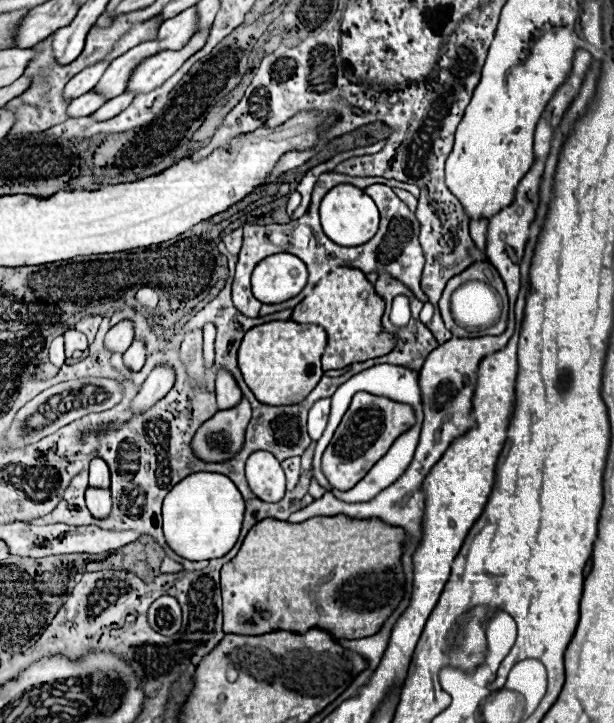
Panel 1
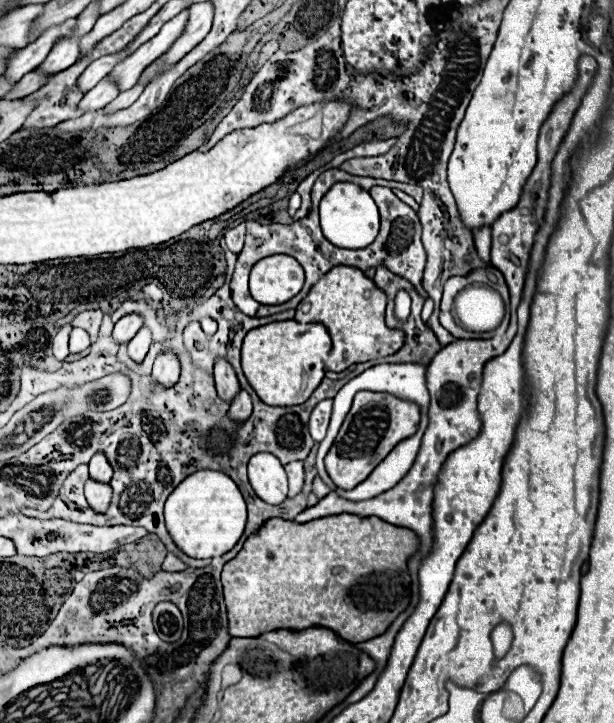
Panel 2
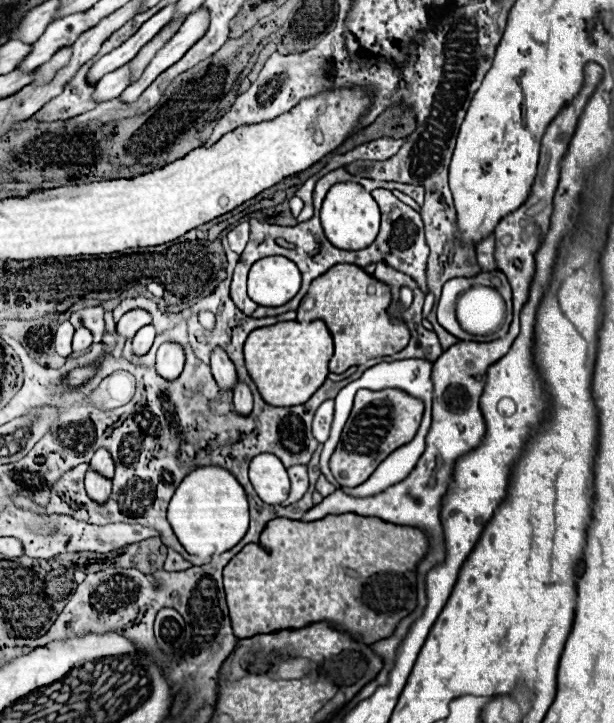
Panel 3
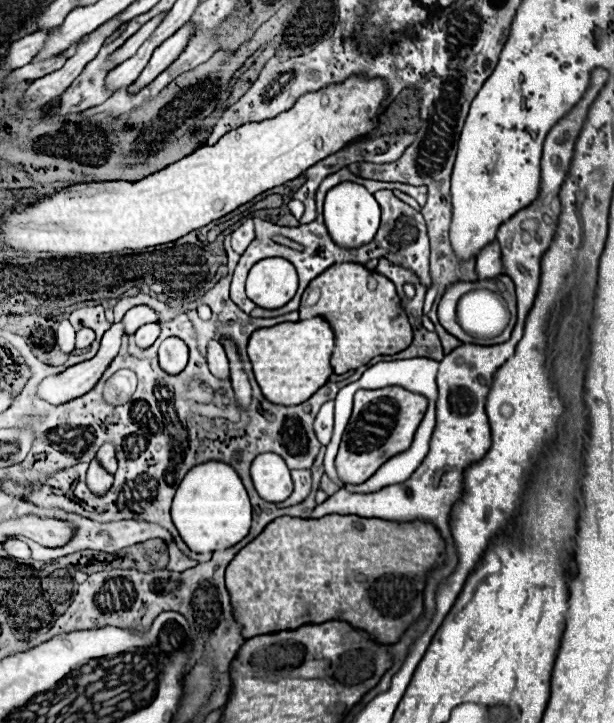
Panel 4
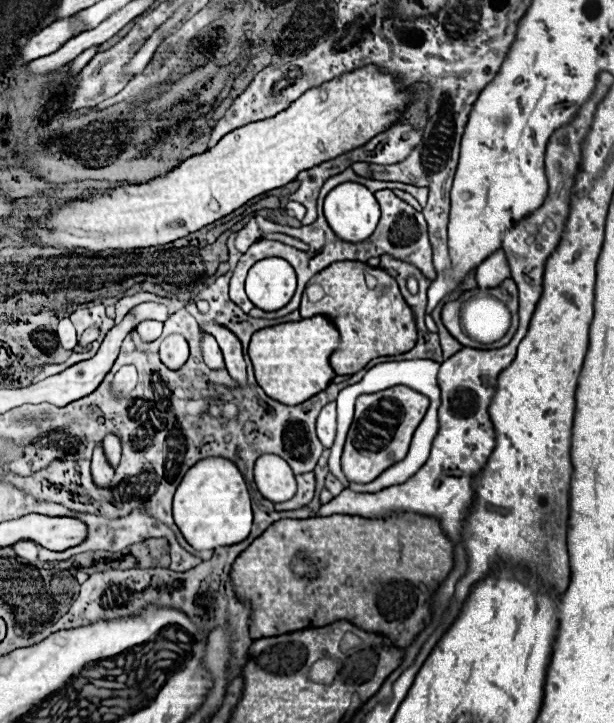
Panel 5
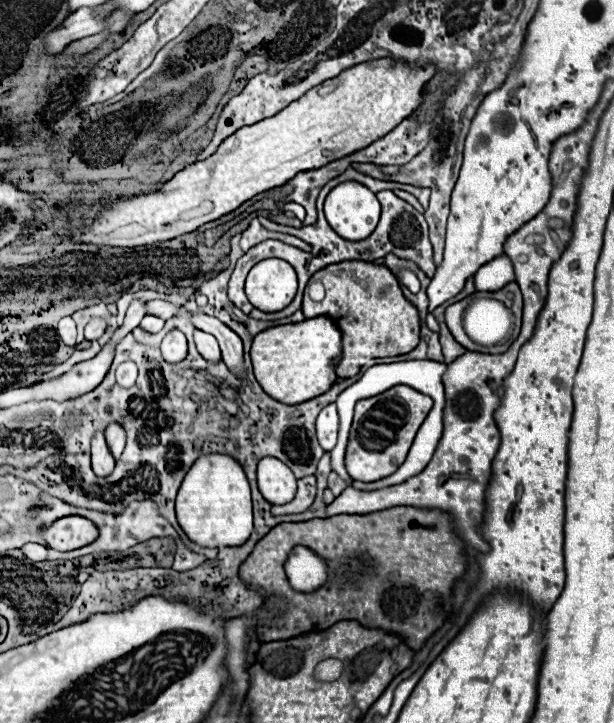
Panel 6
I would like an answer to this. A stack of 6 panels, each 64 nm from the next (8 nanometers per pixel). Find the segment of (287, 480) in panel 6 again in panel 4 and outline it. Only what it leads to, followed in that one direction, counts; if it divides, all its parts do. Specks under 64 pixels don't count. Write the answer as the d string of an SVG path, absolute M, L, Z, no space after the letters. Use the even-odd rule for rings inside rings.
M260 454L252 462L250 474L258 494L268 502L284 502L292 494L290 470L278 454Z

